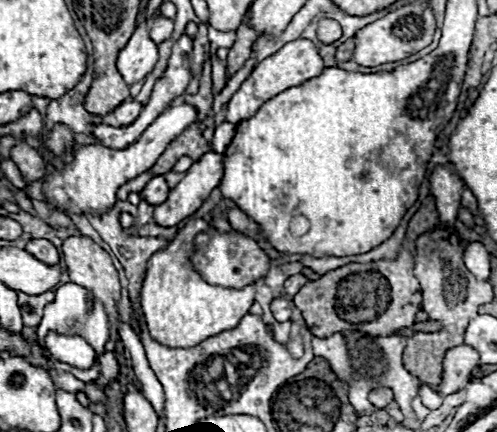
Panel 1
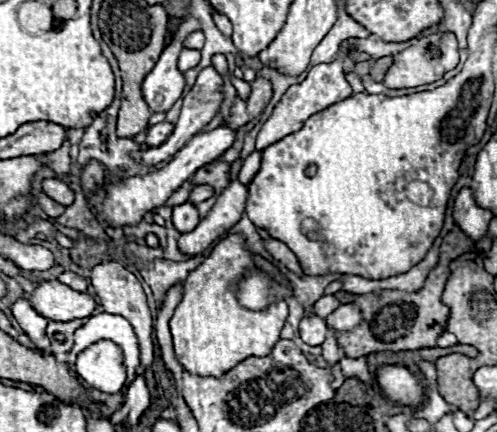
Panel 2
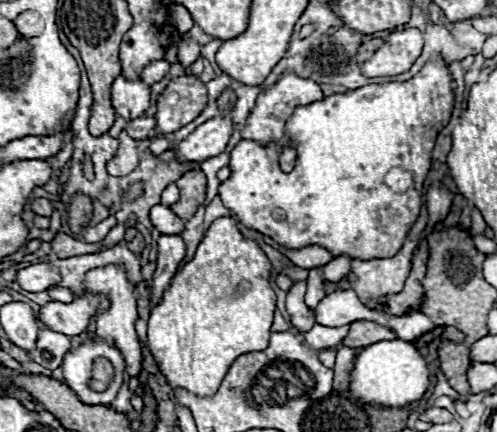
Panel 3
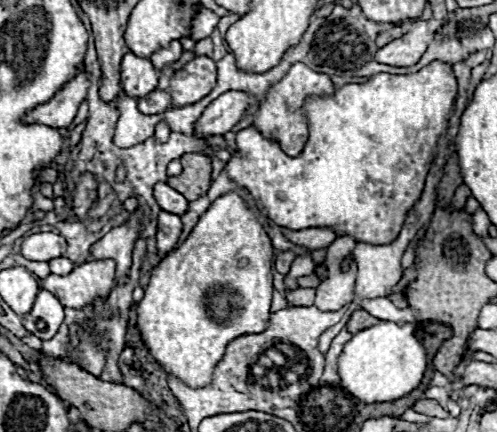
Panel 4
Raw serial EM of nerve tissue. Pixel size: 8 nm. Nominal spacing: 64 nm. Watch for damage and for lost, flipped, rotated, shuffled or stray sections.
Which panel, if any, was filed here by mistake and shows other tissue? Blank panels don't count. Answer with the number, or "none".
none

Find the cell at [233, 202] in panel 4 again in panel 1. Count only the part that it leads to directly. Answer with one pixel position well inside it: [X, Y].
[182, 309]

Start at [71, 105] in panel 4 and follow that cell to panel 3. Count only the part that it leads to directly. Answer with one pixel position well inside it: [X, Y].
[31, 148]

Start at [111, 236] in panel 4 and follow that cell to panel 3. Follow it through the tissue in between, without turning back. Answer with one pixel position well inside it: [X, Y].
[119, 323]

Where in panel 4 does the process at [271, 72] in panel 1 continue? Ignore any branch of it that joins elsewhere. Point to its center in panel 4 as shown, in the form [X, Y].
[280, 117]

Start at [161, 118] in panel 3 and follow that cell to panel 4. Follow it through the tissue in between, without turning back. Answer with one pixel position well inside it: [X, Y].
[194, 81]

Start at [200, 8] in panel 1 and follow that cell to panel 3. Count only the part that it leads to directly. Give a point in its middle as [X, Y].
[184, 22]

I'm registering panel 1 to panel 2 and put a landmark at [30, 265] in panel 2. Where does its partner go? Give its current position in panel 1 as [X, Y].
[1, 236]

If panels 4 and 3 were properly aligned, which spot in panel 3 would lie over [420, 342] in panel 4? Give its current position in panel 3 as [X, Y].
[425, 351]

